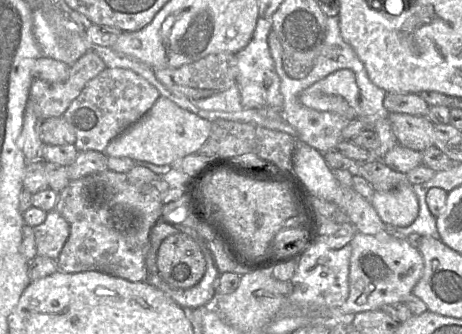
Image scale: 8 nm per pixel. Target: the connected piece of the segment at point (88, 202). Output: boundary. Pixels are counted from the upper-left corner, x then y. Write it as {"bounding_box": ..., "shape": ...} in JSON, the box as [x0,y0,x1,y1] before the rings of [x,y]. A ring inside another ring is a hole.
{"bounding_box":[55,166,168,282],"shape":[[[141,166],[129,172],[118,173],[106,169],[80,179],[72,180],[58,193],[55,210],[69,224],[69,236],[57,259],[58,270],[64,273],[98,271],[131,282],[146,281],[145,258],[149,249],[149,235],[161,215],[163,197],[168,184],[162,176]]]}

